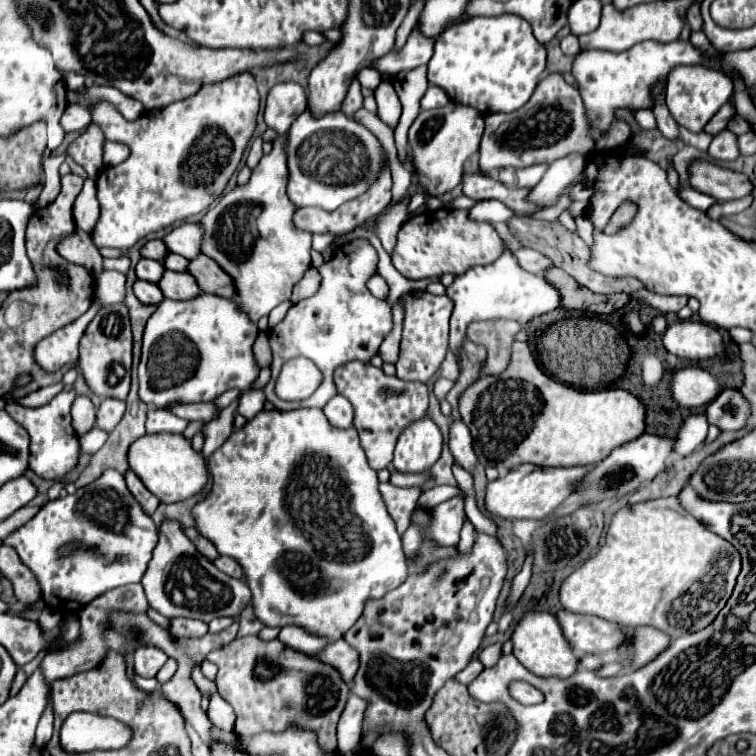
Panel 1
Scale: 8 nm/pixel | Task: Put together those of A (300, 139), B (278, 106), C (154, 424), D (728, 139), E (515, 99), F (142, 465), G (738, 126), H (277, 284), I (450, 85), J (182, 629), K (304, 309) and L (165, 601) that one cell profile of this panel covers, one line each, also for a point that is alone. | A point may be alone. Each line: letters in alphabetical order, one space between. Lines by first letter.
A
B
C
D
E I
F
G
H
J
K
L

